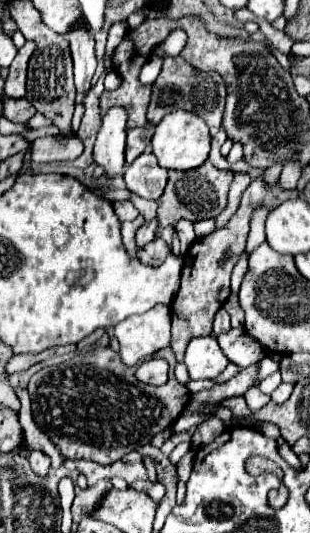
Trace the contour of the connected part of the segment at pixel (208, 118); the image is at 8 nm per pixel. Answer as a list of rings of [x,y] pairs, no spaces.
[[[166,57],[164,59],[164,67],[160,77],[154,83],[154,93],[152,93],[152,101],[146,113],[148,123],[154,127],[158,125],[168,113],[176,111],[176,109],[186,109],[198,117],[202,117],[206,121],[206,125],[210,127],[210,133],[216,135],[220,125],[222,125],[222,111],[224,111],[224,99],[226,99],[226,87],[224,87],[224,79],[218,77],[216,71],[204,73],[198,71],[194,67],[190,67],[188,61],[184,61],[182,57]]]

